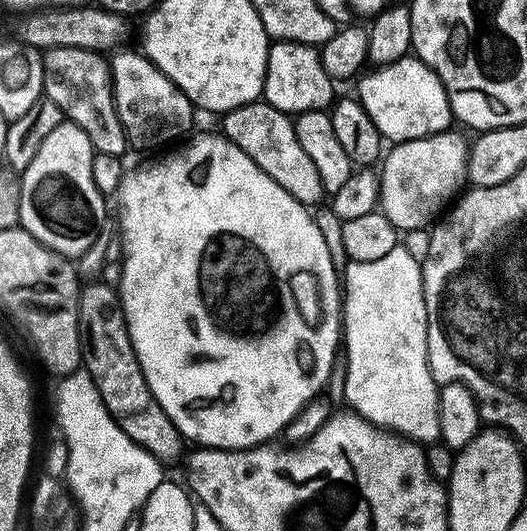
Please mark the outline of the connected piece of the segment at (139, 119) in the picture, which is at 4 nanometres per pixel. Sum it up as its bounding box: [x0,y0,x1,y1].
[111,50,195,152]

